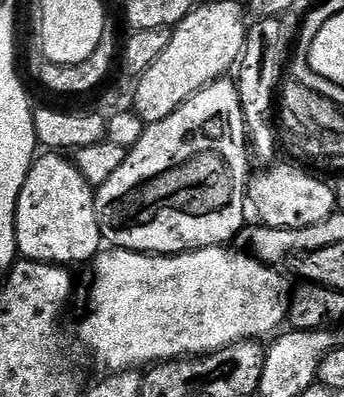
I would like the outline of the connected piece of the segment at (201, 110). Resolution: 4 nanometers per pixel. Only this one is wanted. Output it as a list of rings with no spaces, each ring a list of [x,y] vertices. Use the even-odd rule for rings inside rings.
[[[226,77],[209,83],[199,93],[195,93],[171,117],[163,117],[163,121],[148,124],[134,147],[128,148],[123,165],[111,173],[108,181],[103,181],[101,187],[96,188],[97,220],[101,226],[101,237],[106,244],[122,251],[143,251],[146,255],[182,255],[184,251],[198,251],[204,247],[223,247],[232,244],[232,239],[241,231],[245,223],[245,207],[247,211],[247,196],[251,182],[251,144],[249,130],[245,127],[243,105],[241,104],[241,90],[232,78]]]

